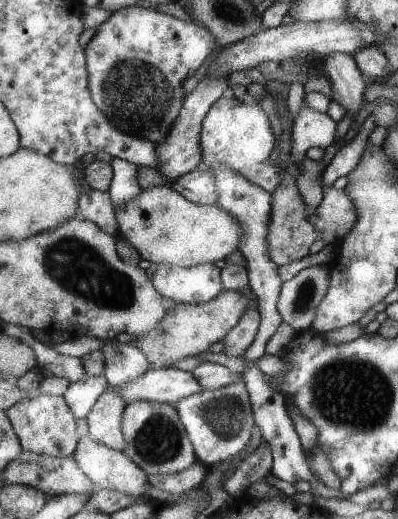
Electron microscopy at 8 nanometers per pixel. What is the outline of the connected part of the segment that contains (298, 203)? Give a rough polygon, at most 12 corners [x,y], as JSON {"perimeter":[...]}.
{"perimeter":[[296,176],[272,193],[270,256],[303,259],[318,240]]}

